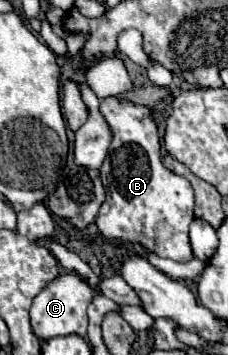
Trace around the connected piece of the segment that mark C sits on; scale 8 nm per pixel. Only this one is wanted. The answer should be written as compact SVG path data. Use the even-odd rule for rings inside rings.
M77 273L59 275L49 287L45 287L35 299L29 309L31 329L39 339L53 339L59 335L87 335L87 305L91 303L95 291L87 285L87 281Z

